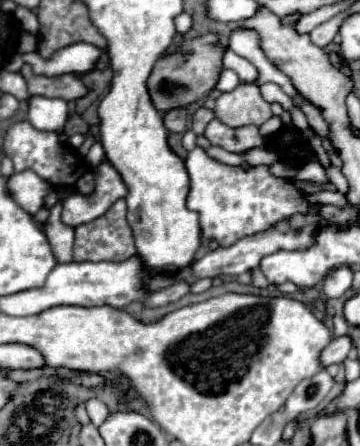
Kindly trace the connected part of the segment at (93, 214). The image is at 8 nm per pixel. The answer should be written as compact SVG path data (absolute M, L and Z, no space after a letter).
M100 163L94 169L96 189L90 197L80 193L70 193L62 203L62 223L70 227L78 227L82 223L90 223L104 215L114 201L126 197L128 189L120 179L118 171L110 163Z

